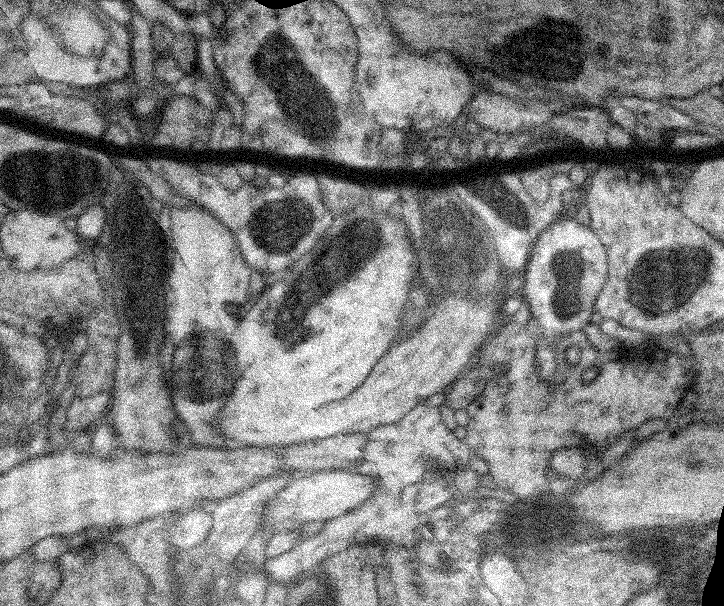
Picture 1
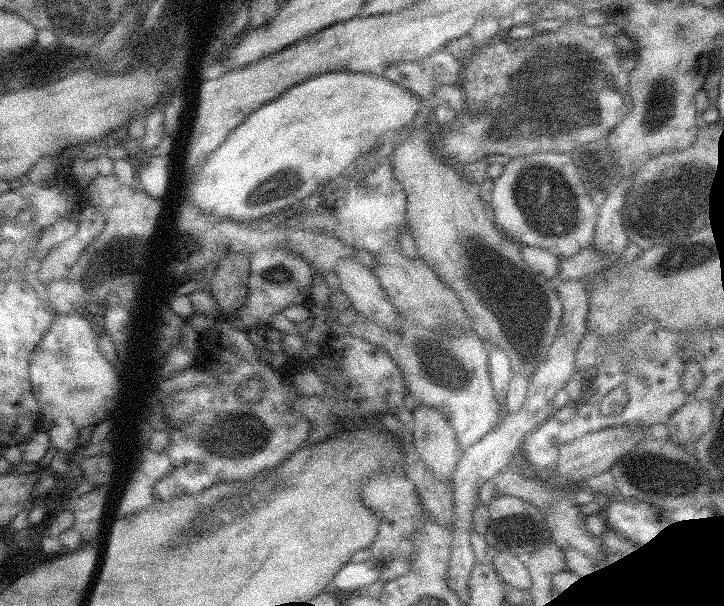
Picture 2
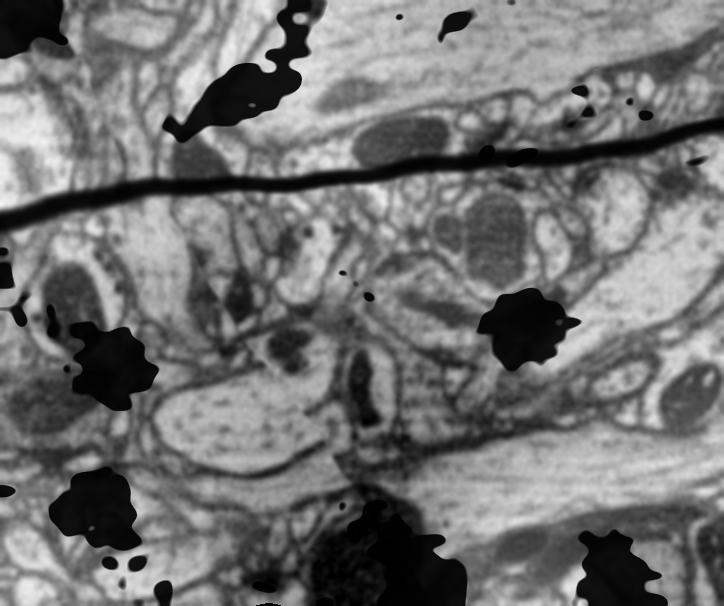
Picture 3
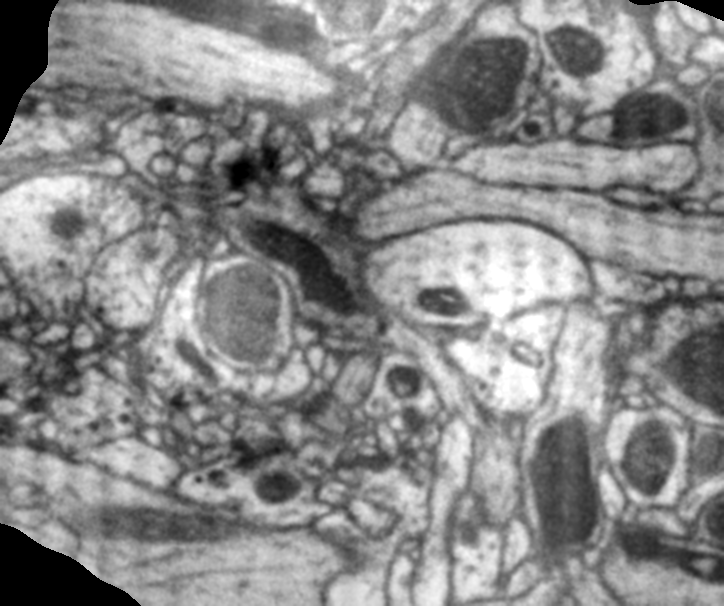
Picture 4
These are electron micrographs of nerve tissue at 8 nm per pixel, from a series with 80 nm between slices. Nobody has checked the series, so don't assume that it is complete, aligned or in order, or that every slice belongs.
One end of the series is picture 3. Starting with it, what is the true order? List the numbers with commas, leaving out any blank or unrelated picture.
3, 2, 4, 1

